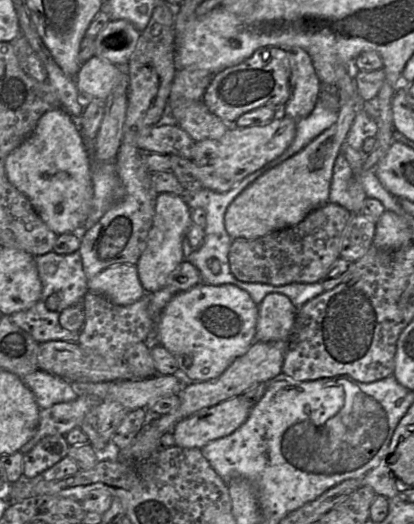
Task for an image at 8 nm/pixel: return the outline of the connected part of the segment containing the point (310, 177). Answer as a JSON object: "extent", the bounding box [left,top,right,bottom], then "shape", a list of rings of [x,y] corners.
{"extent":[224,67,360,240],"shape":[[[346,67],[337,69],[337,89],[340,107],[337,121],[300,152],[268,170],[239,194],[228,207],[224,225],[234,240],[256,239],[274,231],[293,227],[313,210],[328,202],[333,168],[348,131],[360,109],[355,79]]]}

